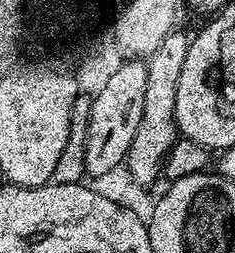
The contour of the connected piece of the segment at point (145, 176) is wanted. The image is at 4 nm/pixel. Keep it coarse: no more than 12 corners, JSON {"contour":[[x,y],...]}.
{"contour":[[173,31],[146,58],[145,108],[125,169],[160,180],[175,146],[177,79],[191,42]]}

